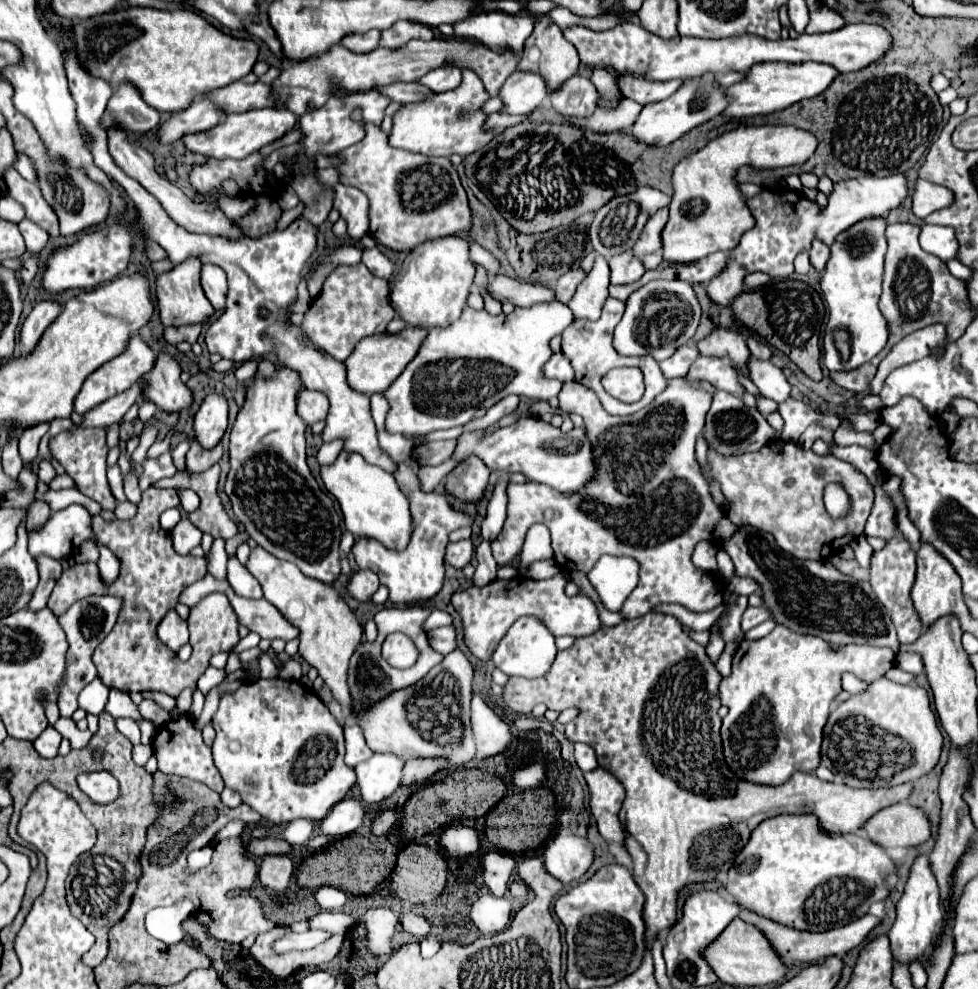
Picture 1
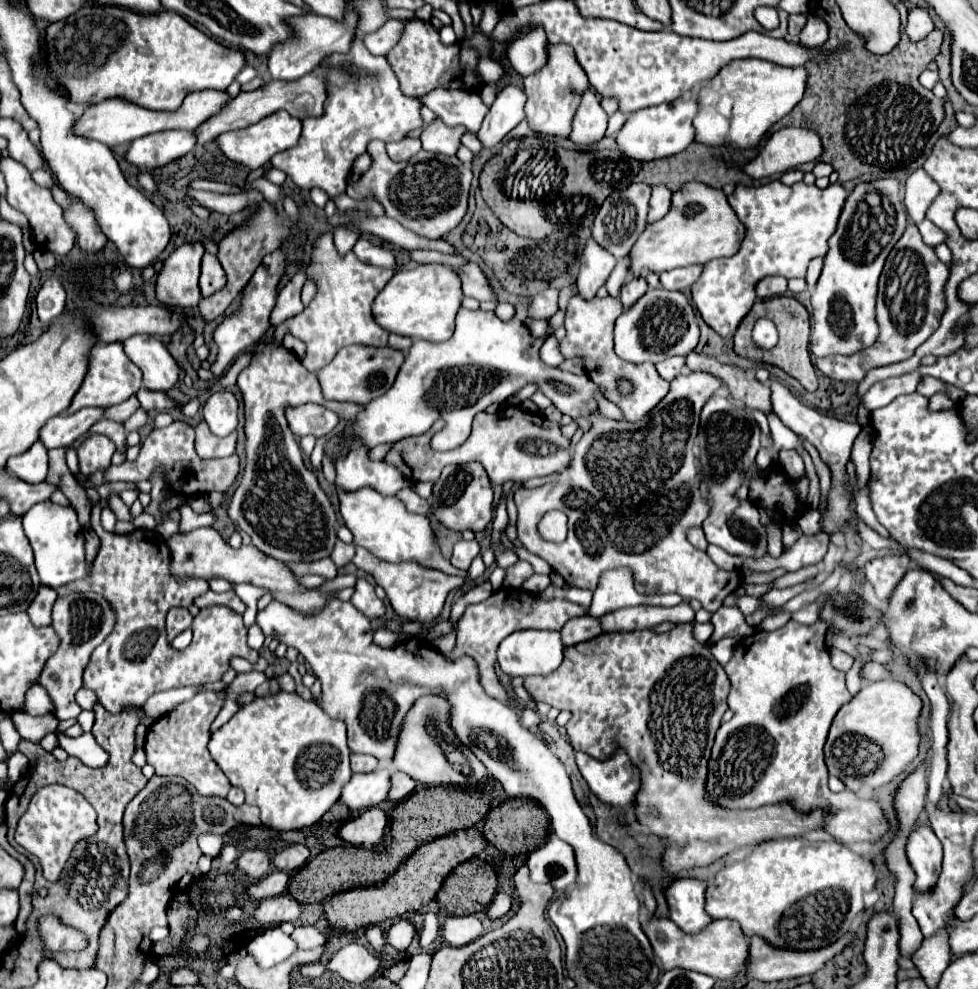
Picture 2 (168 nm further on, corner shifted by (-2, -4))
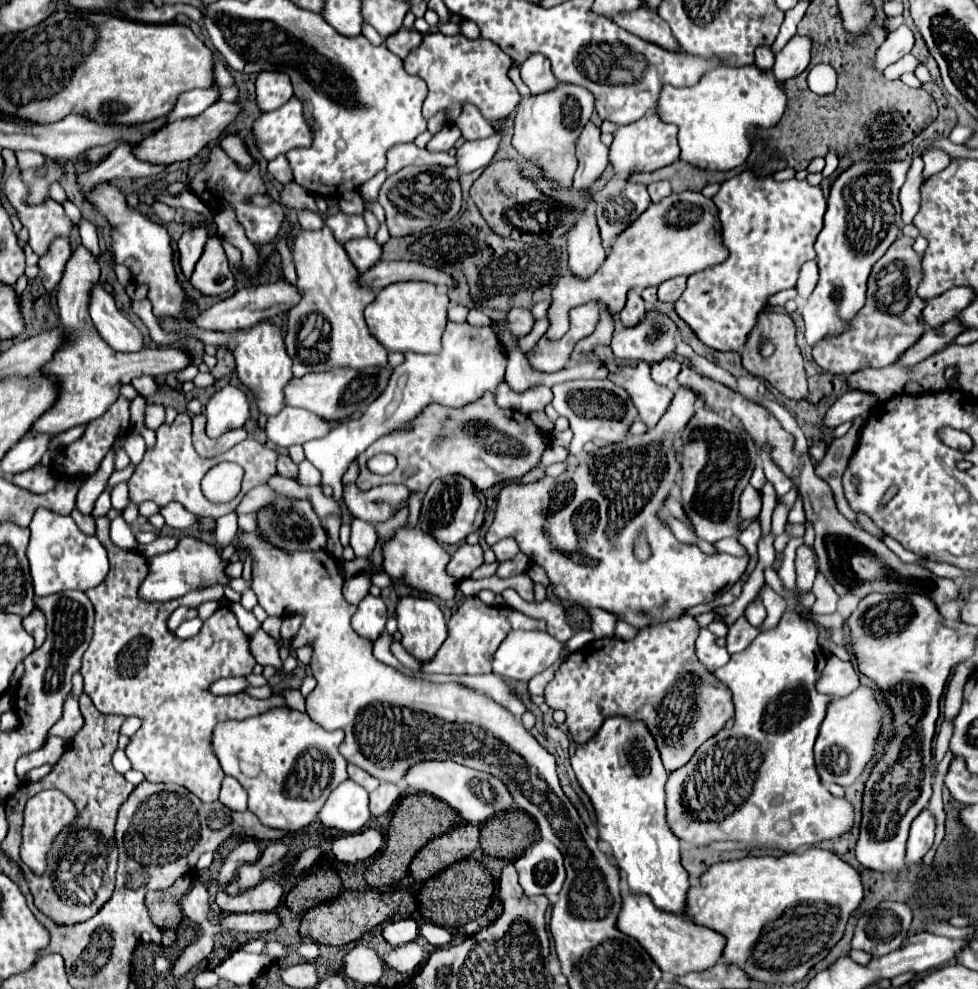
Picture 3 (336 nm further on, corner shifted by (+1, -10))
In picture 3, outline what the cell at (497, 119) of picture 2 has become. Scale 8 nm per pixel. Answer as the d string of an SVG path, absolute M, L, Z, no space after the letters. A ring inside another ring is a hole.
M501 134L485 138L485 140L465 142L455 154L455 158L457 158L455 166L459 168L459 174L467 174L467 172L473 172L477 168L489 166L493 154L497 152L499 140L501 140Z

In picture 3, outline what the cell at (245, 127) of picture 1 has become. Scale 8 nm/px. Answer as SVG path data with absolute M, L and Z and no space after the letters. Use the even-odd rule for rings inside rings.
M293 96L281 108L261 114L253 126L257 146L267 160L289 152L291 148L311 146L313 134L303 116L303 104Z

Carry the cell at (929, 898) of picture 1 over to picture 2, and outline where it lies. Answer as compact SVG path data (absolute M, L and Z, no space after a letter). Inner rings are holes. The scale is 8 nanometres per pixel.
M928 826L916 828L906 844L906 856L916 872L914 892L928 894L936 886L938 874L942 870L942 844Z

